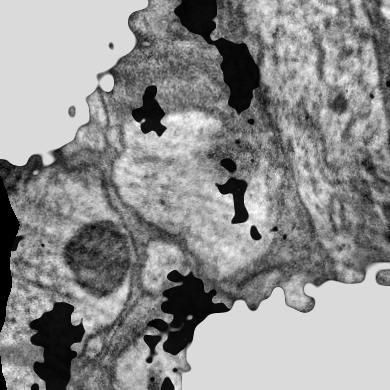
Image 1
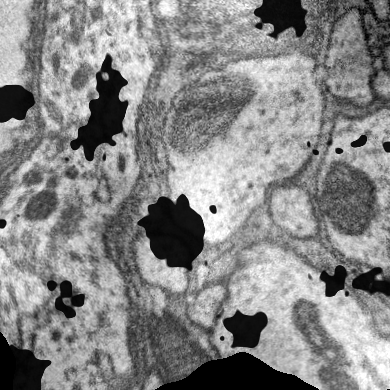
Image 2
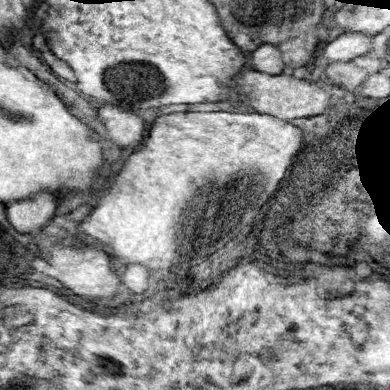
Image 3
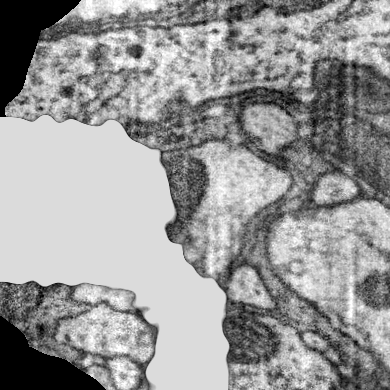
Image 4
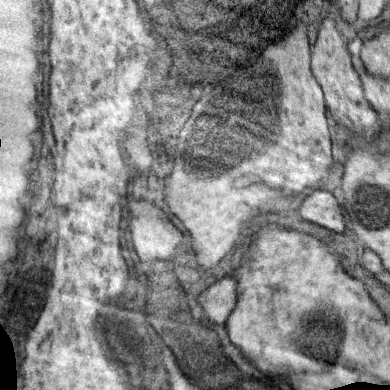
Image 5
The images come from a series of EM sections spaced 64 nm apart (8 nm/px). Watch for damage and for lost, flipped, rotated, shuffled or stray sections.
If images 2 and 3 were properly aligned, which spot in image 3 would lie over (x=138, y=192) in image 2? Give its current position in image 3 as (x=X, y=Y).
(x=151, y=291)

